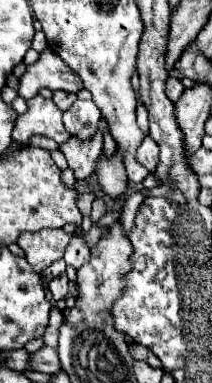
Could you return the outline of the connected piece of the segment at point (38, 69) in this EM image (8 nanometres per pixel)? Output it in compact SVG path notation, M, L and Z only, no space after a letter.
M47 48L41 52L39 60L27 66L25 74L19 78L19 96L33 98L39 88L49 90L65 90L65 92L79 92L83 90L81 78L61 60L57 54Z

